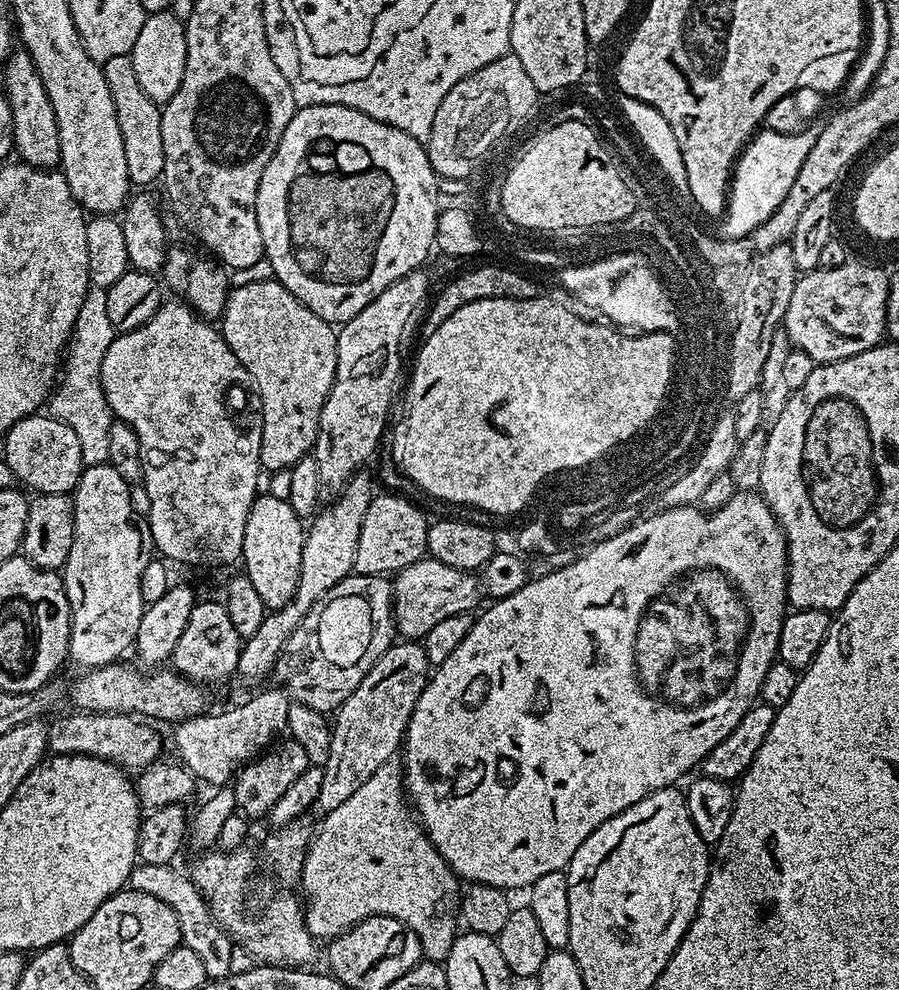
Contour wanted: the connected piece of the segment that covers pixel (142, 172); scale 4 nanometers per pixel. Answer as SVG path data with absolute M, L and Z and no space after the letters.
M131 55L110 58L102 65L110 98L114 98L114 114L118 114L118 130L122 130L122 147L126 150L126 174L129 185L152 186L164 175L162 154L161 105L146 98L146 90L138 82Z

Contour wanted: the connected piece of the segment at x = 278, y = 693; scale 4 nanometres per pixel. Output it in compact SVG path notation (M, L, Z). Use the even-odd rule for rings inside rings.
M271 687L224 712L218 714L208 712L203 716L179 721L173 727L175 730L172 734L172 742L179 756L177 759L195 779L202 782L204 780L212 784L211 786L227 785L249 760L256 759L279 739L279 736L287 729L289 706L292 702L283 689Z

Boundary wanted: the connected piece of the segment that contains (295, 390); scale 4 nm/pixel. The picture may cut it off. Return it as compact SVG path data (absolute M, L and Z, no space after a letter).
M279 280L252 282L250 285L233 287L228 293L222 319L218 327L225 342L234 350L238 362L250 374L252 386L260 395L262 418L262 442L260 443L260 466L269 473L292 465L311 453L318 434L318 422L322 406L332 389L336 373L337 329L318 314L314 314L301 300L294 298Z

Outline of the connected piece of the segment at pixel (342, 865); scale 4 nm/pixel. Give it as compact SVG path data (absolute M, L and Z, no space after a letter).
M389 762L383 764L378 770L374 770L374 774L370 774L370 778L366 778L366 782L362 782L362 786L358 786L358 790L354 790L354 794L350 794L350 798L346 798L346 802L342 802L342 806L338 806L338 810L330 810L330 814L323 817L319 823L320 828L318 824L312 837L312 842L308 845L308 857L304 863L302 873L302 885L304 884L304 892L308 895L308 904L306 900L306 907L304 908L304 921L313 937L337 937L340 933L346 933L348 929L366 918L376 915L388 915L390 918L397 919L398 922L404 924L406 928L409 928L418 936L421 940L423 955L429 961L443 962L447 960L450 954L450 946L456 941L458 935L458 920L454 915L454 901L458 896L458 888L456 892L458 877L452 871L452 867L442 858L442 854L438 854L438 850L429 842L427 834L424 833L424 827L414 815L413 809L406 799L401 765L396 762Z

